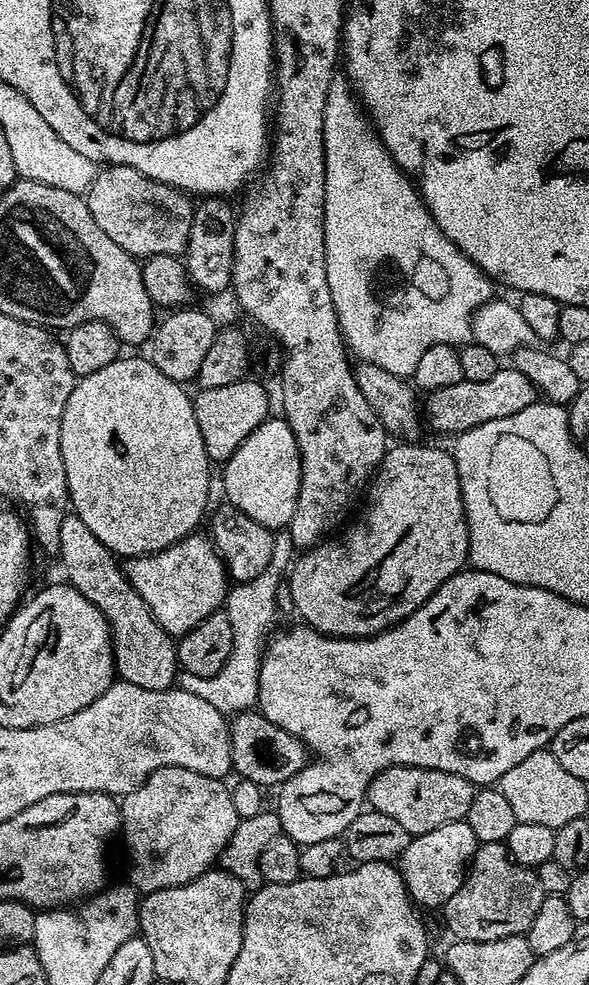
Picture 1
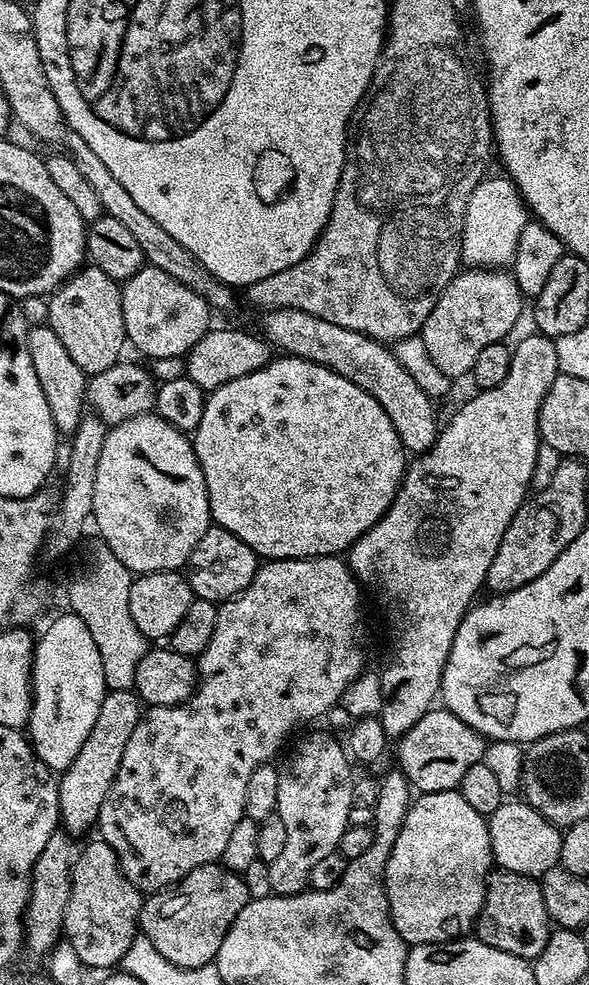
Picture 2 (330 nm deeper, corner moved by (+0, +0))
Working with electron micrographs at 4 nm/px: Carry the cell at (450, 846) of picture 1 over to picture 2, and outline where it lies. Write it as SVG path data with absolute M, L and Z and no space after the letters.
M459 790L451 792L426 792L417 795L408 805L408 813L398 830L398 838L390 850L390 858L384 867L384 893L388 895L388 913L392 915L394 926L398 934L403 938L405 945L414 944L441 944L447 940L458 940L467 937L473 931L474 925L480 919L480 911L484 905L484 891L488 885L488 877L493 871L494 861L492 847L490 846L490 834L488 833L488 821L485 816L478 814L474 806L466 803Z

